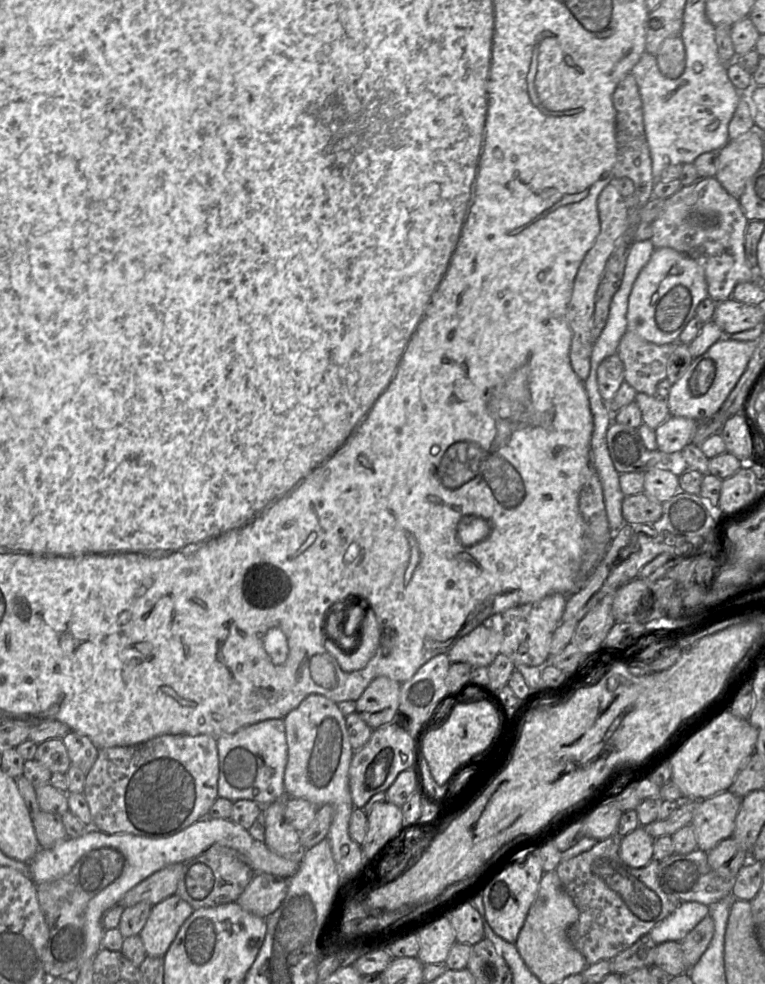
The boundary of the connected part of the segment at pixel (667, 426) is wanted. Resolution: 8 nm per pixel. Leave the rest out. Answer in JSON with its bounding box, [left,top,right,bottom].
[655,416,698,455]

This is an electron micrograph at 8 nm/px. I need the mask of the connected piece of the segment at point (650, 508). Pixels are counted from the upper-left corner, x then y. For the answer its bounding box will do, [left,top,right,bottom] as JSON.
[622,493,662,523]

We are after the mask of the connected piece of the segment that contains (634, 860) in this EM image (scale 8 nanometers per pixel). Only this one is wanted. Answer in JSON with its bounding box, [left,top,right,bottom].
[619,826,655,868]

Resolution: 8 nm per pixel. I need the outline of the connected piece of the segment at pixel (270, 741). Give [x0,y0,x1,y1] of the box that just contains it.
[217,719,288,806]

